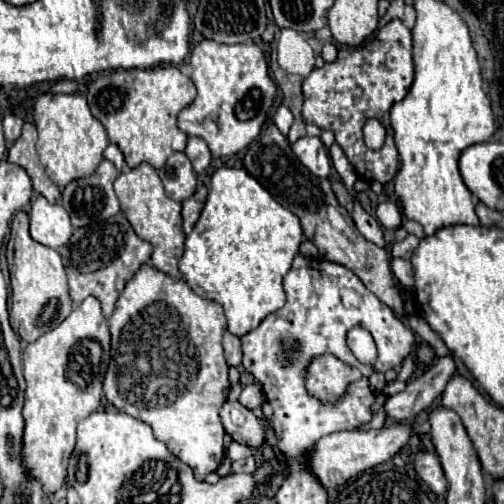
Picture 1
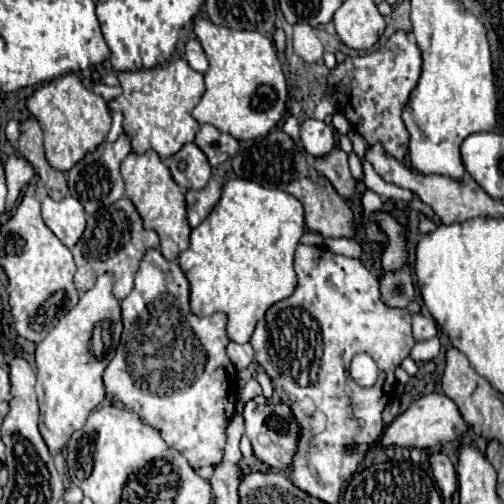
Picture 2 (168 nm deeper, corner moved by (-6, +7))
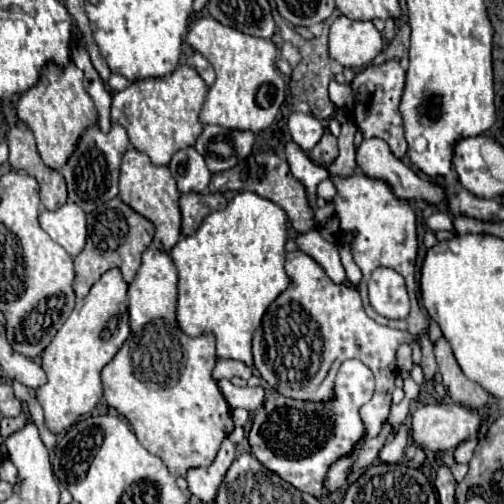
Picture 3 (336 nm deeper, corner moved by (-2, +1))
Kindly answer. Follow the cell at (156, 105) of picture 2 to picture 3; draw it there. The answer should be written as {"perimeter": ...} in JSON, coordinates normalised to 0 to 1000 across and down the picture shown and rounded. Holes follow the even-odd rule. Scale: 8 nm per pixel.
{"perimeter":[[[365,127],[333,151],[274,159],[250,179],[230,183],[222,194],[222,238],[254,258],[262,290],[294,306],[302,325],[333,325],[353,298],[385,290],[389,274],[401,266],[405,250],[397,246],[393,226],[409,187],[413,171],[405,159],[381,131]]]}

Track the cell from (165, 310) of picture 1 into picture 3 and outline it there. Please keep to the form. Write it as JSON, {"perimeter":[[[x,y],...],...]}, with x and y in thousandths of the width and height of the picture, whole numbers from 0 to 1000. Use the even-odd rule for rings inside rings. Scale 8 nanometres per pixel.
{"perimeter":[[[313,492],[286,496],[286,524],[278,528],[270,552],[254,575],[254,619],[262,663],[222,710],[218,722],[202,734],[206,794],[214,806],[230,810],[242,825],[254,829],[274,877],[298,897],[310,901],[341,944],[365,944],[381,925],[417,925],[448,857],[464,853],[460,813],[448,802],[429,754],[421,754],[421,730],[429,722],[425,667],[401,663],[393,671],[369,667],[349,643],[349,563],[353,536],[341,520],[341,508]]]}

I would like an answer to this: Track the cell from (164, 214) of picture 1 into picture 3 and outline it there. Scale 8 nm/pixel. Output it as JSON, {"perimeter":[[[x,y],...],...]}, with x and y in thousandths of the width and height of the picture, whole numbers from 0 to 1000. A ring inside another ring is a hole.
{"perimeter":[[[258,290],[238,329],[238,393],[306,444],[310,452],[306,488],[317,496],[341,496],[341,488],[357,472],[357,413],[353,413],[357,381],[333,329],[302,325],[286,302],[274,302],[270,294]]]}

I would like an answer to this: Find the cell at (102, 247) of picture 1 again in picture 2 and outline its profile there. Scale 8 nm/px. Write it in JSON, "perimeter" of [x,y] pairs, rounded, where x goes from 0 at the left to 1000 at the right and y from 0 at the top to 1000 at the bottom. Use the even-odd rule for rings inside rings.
{"perimeter":[[[246,389],[234,401],[226,401],[222,409],[202,413],[190,425],[175,429],[167,468],[143,492],[151,532],[155,532],[147,544],[147,567],[159,579],[171,579],[187,567],[187,560],[198,544],[214,540],[214,544],[226,544],[226,556],[230,556],[222,579],[234,595],[242,595],[262,575],[266,544],[274,540],[274,524],[278,524],[286,500],[298,492],[313,492],[313,468],[302,456],[286,456],[278,425],[270,421],[266,405]]]}

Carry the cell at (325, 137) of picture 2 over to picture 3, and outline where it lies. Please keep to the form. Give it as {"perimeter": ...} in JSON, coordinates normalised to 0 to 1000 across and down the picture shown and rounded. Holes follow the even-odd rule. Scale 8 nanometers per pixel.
{"perimeter":[[[603,222],[575,226],[571,258],[579,278],[607,302],[619,298],[619,290],[627,290],[627,282],[643,270],[643,246],[623,226],[603,226]]]}

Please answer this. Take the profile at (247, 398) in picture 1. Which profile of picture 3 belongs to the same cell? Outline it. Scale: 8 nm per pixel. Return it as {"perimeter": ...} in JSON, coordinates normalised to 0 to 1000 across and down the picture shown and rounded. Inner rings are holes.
{"perimeter":[[[437,754],[433,766],[456,810],[488,810],[492,817],[504,817],[524,802],[524,770],[520,766],[472,770],[456,754]]]}

